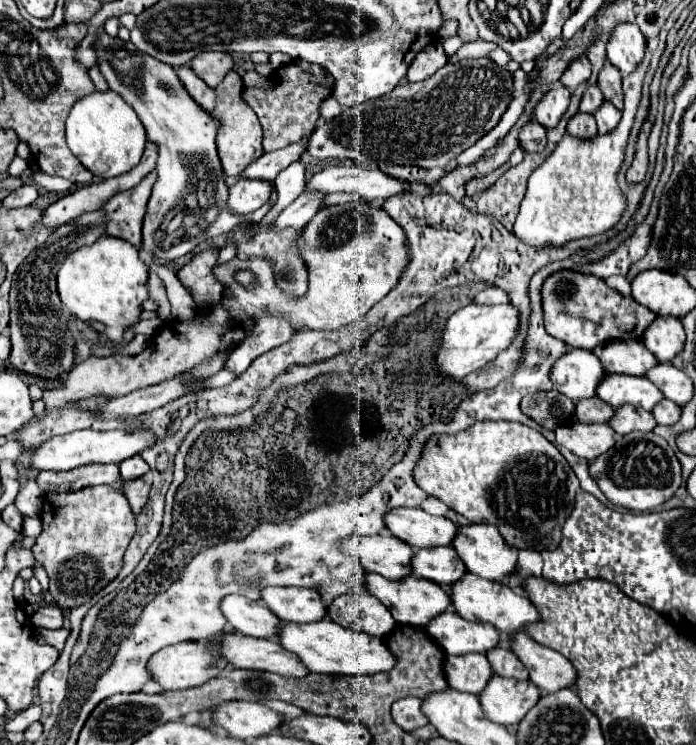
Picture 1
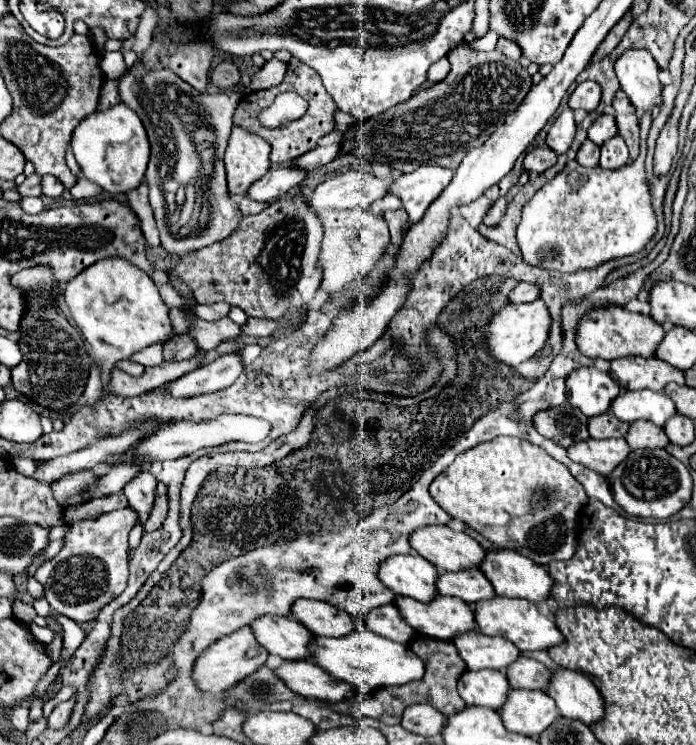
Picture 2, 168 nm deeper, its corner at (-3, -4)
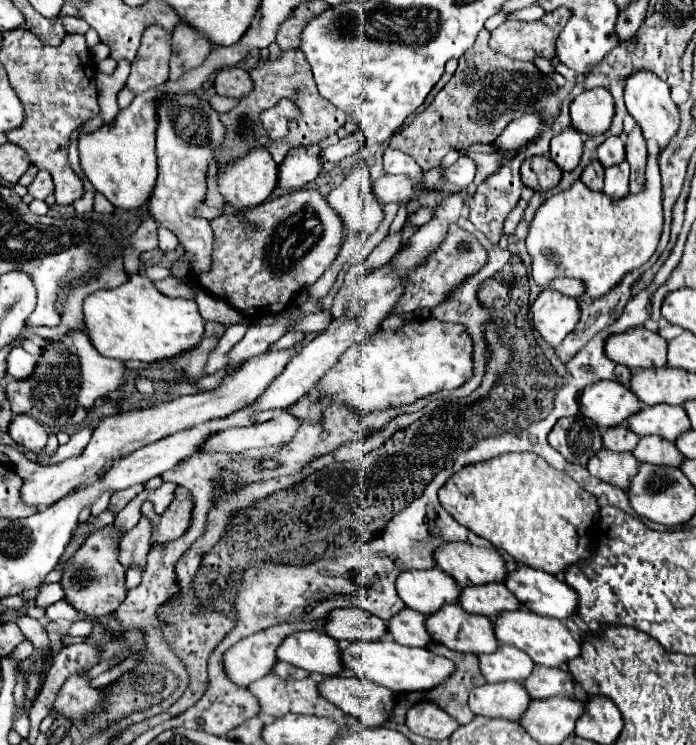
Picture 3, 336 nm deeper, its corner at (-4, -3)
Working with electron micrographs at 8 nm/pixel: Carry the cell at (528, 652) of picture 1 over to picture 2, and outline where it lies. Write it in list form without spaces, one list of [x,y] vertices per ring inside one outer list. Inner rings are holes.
[[[569,669],[553,671],[547,695],[555,699],[559,713],[567,719],[593,725],[603,717],[603,697],[591,679],[581,673]]]

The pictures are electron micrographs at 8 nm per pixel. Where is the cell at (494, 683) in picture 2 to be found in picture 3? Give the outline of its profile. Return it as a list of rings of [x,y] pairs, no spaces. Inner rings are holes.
[[[486,682],[470,692],[470,710],[490,718],[506,718],[518,720],[522,712],[528,708],[530,696],[520,682]]]

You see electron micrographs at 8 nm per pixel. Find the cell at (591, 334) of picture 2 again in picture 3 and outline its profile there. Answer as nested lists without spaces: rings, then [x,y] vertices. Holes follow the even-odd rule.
[[[636,326],[636,328],[630,328],[622,334],[612,334],[606,338],[604,342],[604,352],[610,360],[622,364],[622,366],[628,366],[630,370],[638,370],[638,368],[660,368],[660,366],[666,366],[666,340],[658,334],[658,332],[652,332],[644,326]]]

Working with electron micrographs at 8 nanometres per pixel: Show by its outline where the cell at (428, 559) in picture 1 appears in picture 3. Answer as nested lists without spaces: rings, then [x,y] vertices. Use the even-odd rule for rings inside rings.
[[[488,582],[480,586],[462,588],[458,604],[466,612],[482,616],[496,616],[502,610],[518,610],[522,606],[502,582]]]

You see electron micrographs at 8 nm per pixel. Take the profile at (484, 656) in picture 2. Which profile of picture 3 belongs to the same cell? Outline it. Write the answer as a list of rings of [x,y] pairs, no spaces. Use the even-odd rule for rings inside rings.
[[[500,644],[492,654],[478,654],[480,670],[488,682],[502,682],[502,680],[516,680],[524,682],[524,678],[532,672],[534,662],[526,652]]]

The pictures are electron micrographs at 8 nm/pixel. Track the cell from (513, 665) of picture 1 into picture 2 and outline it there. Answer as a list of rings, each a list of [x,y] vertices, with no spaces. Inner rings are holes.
[[[519,657],[507,669],[507,679],[513,689],[539,689],[545,691],[551,679],[551,669],[531,657]]]

